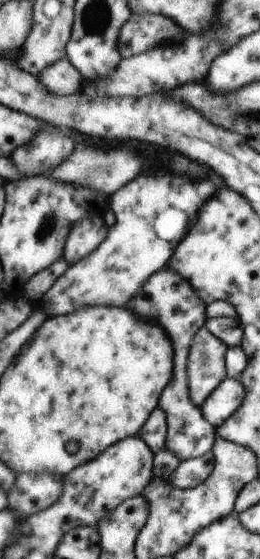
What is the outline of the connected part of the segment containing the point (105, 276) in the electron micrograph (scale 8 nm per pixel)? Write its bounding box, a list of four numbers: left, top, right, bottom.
[42,173,222,315]

